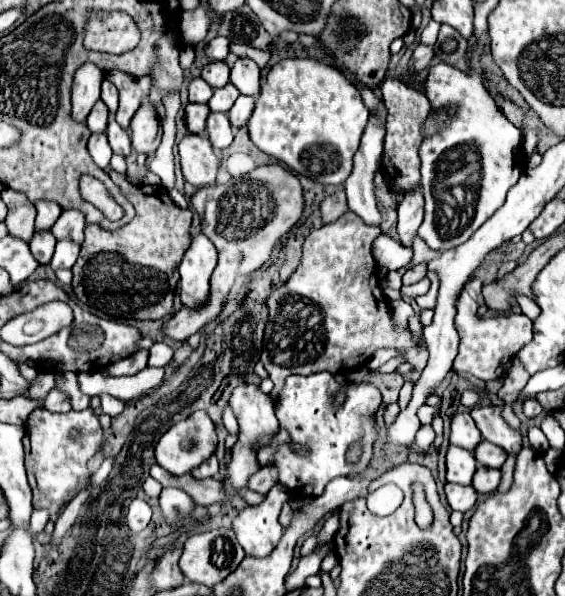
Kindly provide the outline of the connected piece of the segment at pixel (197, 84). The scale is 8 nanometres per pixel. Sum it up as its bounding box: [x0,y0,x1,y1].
[189,78,213,102]

